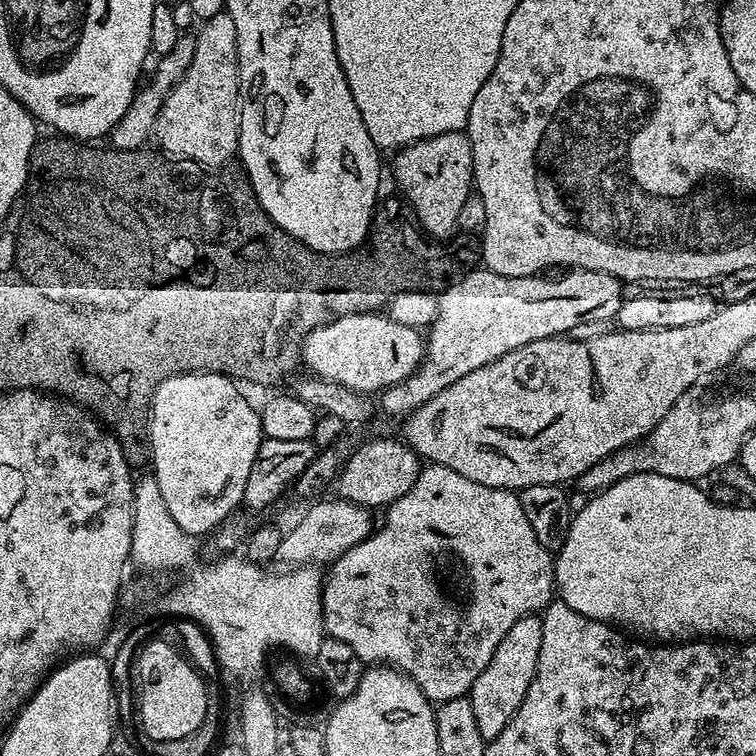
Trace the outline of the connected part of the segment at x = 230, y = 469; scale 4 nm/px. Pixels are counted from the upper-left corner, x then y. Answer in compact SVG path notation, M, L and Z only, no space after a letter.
M184 370L158 385L152 399L148 425L152 449L150 468L174 522L178 522L178 526L182 526L182 530L193 538L201 538L200 536L206 535L207 532L215 533L215 528L236 507L241 507L246 478L250 478L251 464L256 461L260 449L260 413L255 407L252 409L251 402L235 387L239 388L227 375L219 371Z

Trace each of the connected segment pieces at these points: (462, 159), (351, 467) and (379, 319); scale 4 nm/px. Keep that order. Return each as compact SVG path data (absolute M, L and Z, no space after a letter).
M447 132L438 134L429 140L420 140L417 144L408 144L395 153L392 160L392 176L400 187L399 195L403 197L419 227L429 237L440 238L448 231L456 228L458 210L466 203L466 198L473 195L474 181L472 179L472 147L464 132Z
M403 439L396 440L368 440L352 457L343 461L342 467L334 481L339 499L349 500L360 504L369 510L387 509L389 504L402 498L410 486L418 478L422 461Z
M379 311L359 312L349 316L340 316L329 320L327 324L318 324L303 337L302 364L313 376L320 376L335 384L365 394L379 394L384 389L401 384L412 371L418 367L424 358L426 340L417 329L402 326L402 322L394 322L386 314Z

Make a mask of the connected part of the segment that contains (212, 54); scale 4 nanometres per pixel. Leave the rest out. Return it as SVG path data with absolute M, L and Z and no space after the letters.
M225 10L214 14L214 18L203 21L199 25L200 32L195 33L196 45L194 46L194 58L190 61L190 70L186 70L186 74L182 74L182 82L178 82L178 86L174 86L174 90L170 90L170 94L166 98L166 102L162 106L162 110L156 119L156 131L154 140L157 140L159 151L167 154L169 157L177 160L189 160L192 164L199 164L208 170L216 170L219 164L224 164L228 159L237 155L240 147L240 130L238 127L238 109L240 107L240 71L238 70L238 30L234 30L234 18L230 18L230 14Z

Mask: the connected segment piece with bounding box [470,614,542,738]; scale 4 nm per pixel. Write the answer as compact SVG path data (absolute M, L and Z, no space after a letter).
M539 615L523 616L510 626L506 638L498 642L496 656L490 658L490 666L478 674L470 693L474 706L474 719L486 738L502 734L506 722L514 718L522 698L526 698L526 690L536 673L536 655L542 650L542 619Z

